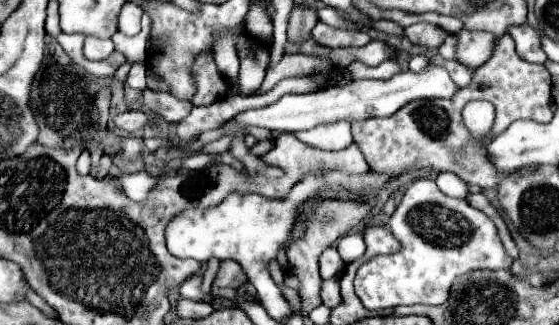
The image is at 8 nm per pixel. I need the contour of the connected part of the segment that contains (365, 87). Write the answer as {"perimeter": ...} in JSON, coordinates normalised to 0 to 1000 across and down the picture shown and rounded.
{"perimeter":[[[767,200],[764,218],[757,225],[710,225],[692,249],[674,249],[674,243],[649,243],[649,249],[628,249],[610,268],[581,268],[560,286],[524,286],[524,292],[506,292],[496,317],[453,342],[435,342],[420,354],[413,372],[420,372],[428,391],[474,391],[488,409],[531,409],[546,397],[560,397],[567,385],[585,385],[585,378],[603,378],[603,372],[649,372],[664,360],[696,360],[732,311],[746,305],[800,305],[818,286],[818,262],[807,249],[803,225],[792,206]]]}

